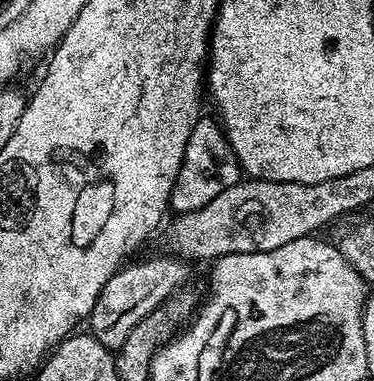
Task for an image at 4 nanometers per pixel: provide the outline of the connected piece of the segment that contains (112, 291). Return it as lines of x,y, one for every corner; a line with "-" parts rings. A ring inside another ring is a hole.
164,255
124,265
108,280
107,286
103,286
91,314
87,317
87,325
89,324
88,331
92,336
110,351
115,352
121,348
134,326
184,285
182,283
189,274
190,265
180,257

